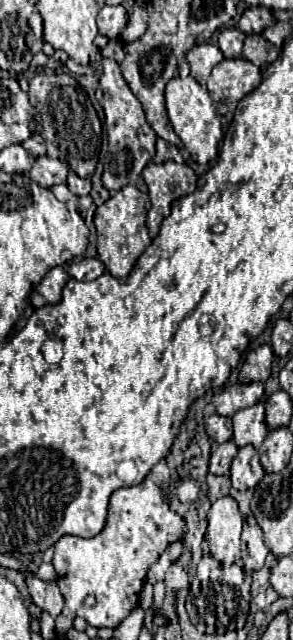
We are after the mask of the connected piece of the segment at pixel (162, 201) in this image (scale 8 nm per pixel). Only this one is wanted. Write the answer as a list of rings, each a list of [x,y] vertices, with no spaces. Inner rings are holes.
[[[169,160],[163,164],[149,162],[147,168],[143,168],[143,180],[147,184],[151,203],[147,212],[148,233],[151,238],[155,238],[161,220],[169,214],[171,202],[175,198],[191,194],[197,186],[197,176],[187,164]]]

